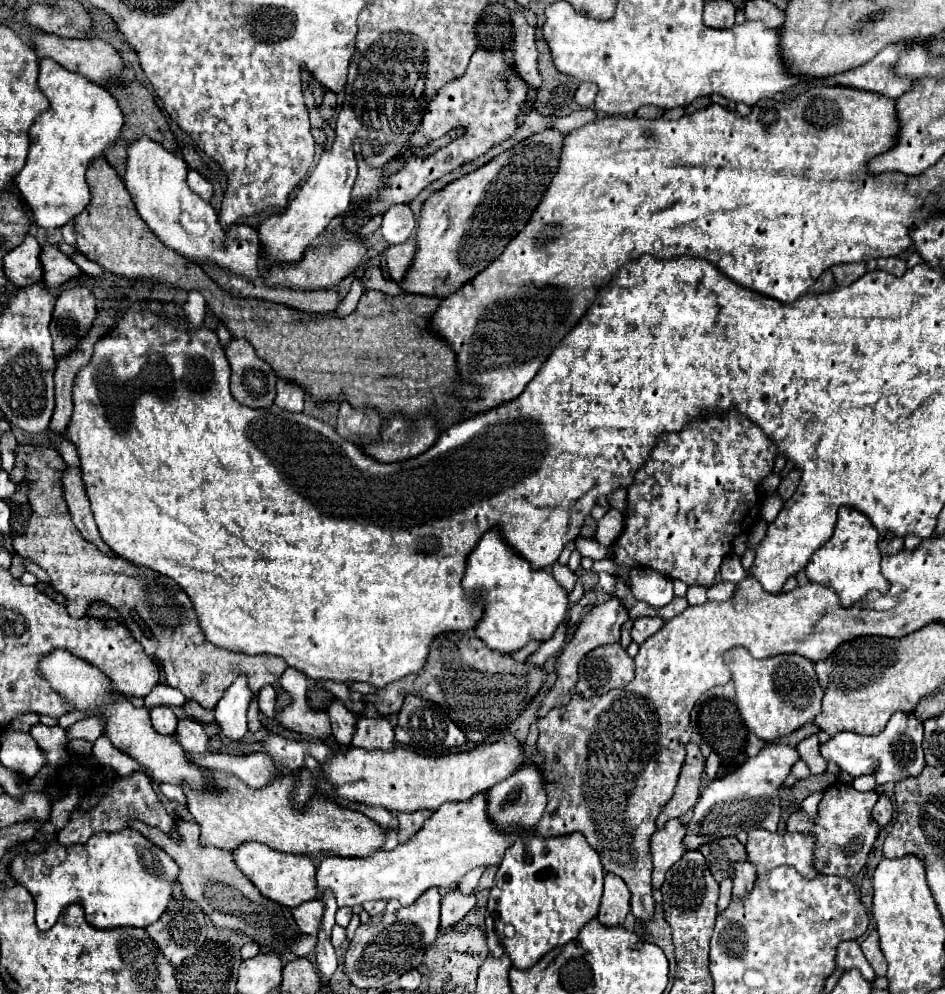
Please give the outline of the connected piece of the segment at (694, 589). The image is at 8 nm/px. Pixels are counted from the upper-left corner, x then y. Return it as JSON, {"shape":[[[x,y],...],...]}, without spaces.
{"shape":[[[688,586],[688,594],[686,594],[686,600],[690,606],[698,606],[698,604],[704,604],[708,598],[706,598],[706,588],[704,586]]]}

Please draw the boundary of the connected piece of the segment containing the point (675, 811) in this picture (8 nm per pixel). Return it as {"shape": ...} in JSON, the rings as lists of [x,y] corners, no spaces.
{"shape":[[[690,742],[686,750],[688,750],[688,756],[682,766],[678,786],[674,790],[672,800],[662,808],[662,812],[656,820],[658,828],[664,828],[664,824],[672,818],[684,816],[696,804],[696,800],[700,796],[700,782],[702,782],[702,774],[704,774],[704,756],[694,742]]]}

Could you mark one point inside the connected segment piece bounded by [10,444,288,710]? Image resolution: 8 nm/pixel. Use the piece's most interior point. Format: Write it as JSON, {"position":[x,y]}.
{"position":[160,616]}

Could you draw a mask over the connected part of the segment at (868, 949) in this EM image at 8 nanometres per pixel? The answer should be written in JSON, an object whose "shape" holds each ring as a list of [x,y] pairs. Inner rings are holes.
{"shape":[[[870,932],[868,938],[860,946],[862,946],[862,952],[864,952],[866,960],[872,964],[876,976],[886,976],[886,960],[884,960],[882,950],[878,946],[878,934]]]}

